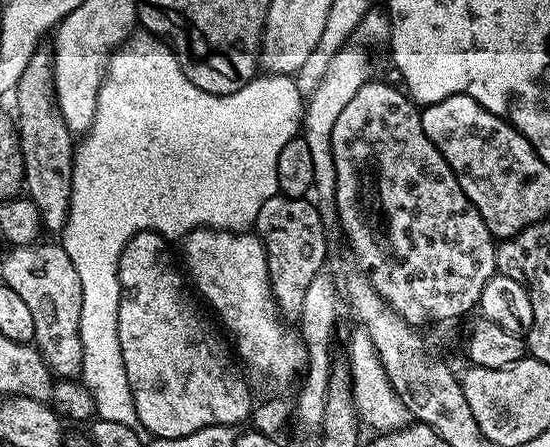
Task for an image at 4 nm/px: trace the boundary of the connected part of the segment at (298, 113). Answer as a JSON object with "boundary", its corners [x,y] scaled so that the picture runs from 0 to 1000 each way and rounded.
{"boundary":[[[244,74],[207,114],[198,130],[191,157],[191,179],[180,199],[180,226],[173,244],[173,262],[165,271],[160,293],[145,304],[133,340],[133,385],[129,387],[129,459],[122,477],[118,510],[107,521],[107,541],[122,575],[136,591],[144,611],[144,629],[151,635],[151,700],[144,709],[144,754],[151,763],[151,817],[144,841],[145,855],[155,859],[169,881],[175,935],[209,942],[215,951],[249,955],[249,926],[245,924],[245,888],[238,879],[238,852],[231,852],[231,826],[224,826],[224,781],[216,772],[216,673],[220,671],[220,640],[216,638],[216,575],[235,539],[262,517],[280,517],[298,526],[309,539],[335,537],[338,526],[358,508],[387,508],[395,517],[451,519],[465,501],[471,468],[478,468],[478,450],[495,436],[505,434],[504,371],[507,369],[507,340],[522,315],[542,309],[549,291],[549,266],[555,257],[556,224],[549,219],[538,195],[535,170],[469,166],[442,199],[411,213],[376,208],[362,199],[344,179],[331,134],[293,87],[278,78],[255,78]]]}

